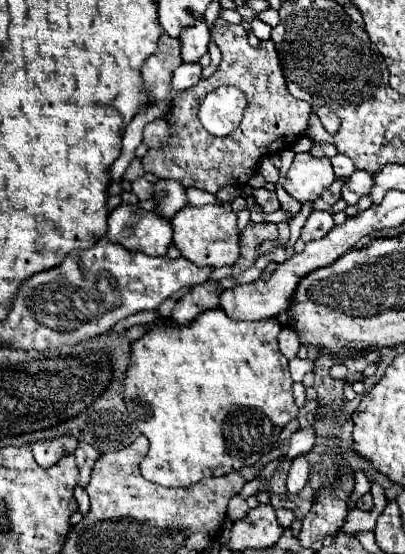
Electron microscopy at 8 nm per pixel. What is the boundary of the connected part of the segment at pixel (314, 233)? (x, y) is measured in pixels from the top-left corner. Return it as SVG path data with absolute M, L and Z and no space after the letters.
M312 210L312 214L308 216L308 220L300 232L300 238L304 242L312 242L316 238L326 236L332 228L334 228L334 220L328 210Z

